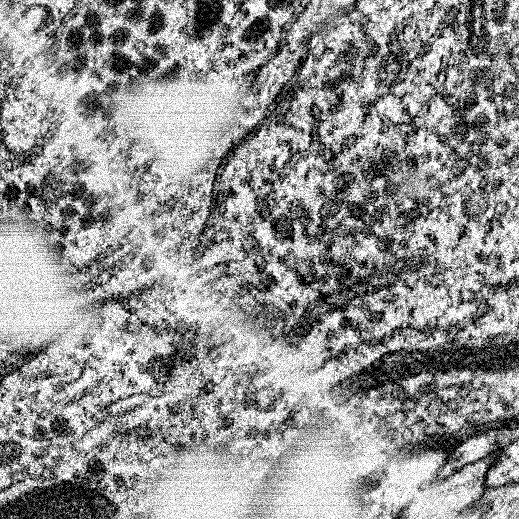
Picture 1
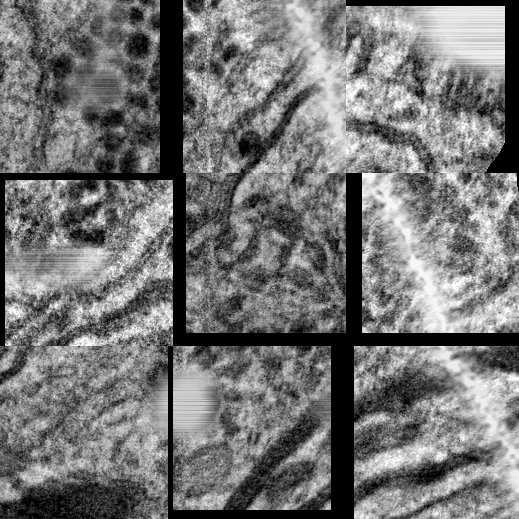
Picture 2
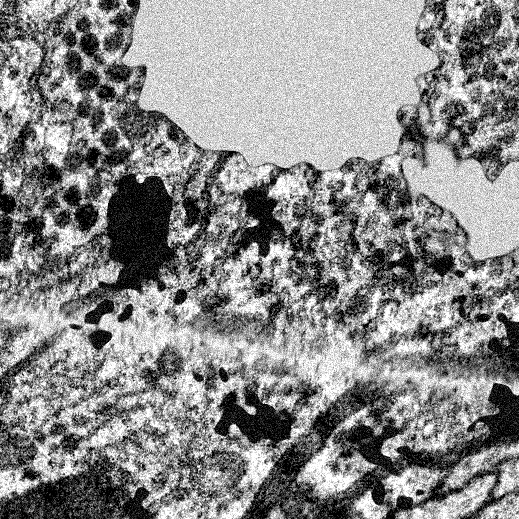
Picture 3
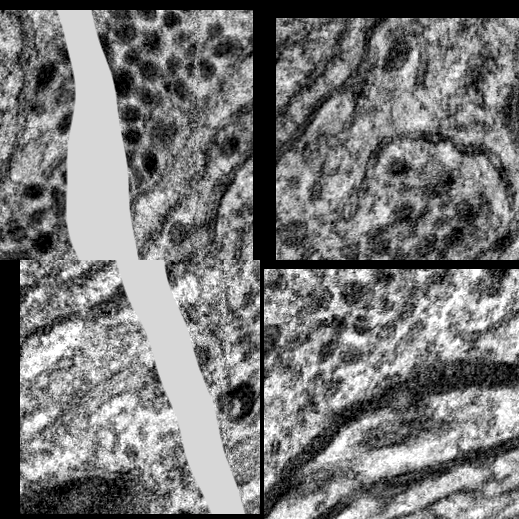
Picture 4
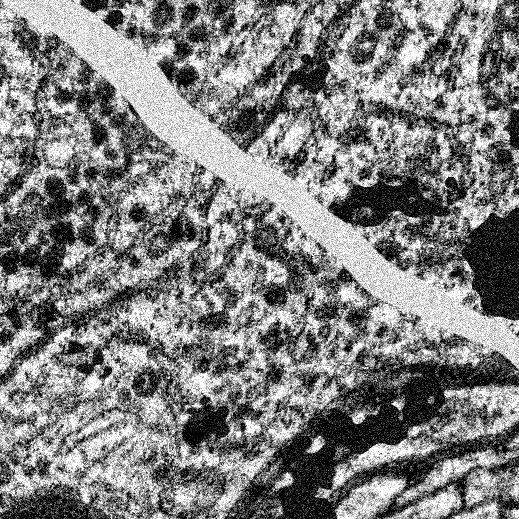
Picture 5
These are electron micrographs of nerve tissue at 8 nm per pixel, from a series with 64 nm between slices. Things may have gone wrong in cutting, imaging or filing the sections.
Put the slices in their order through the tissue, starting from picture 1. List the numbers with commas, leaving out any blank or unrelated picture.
1, 3, 5, 2, 4

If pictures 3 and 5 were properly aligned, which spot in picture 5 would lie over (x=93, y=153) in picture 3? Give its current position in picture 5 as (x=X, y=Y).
(x=96, y=168)

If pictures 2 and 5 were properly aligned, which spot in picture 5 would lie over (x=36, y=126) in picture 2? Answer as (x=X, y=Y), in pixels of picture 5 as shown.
(x=36, y=129)

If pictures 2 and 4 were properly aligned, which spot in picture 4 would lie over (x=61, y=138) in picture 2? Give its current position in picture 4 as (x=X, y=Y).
(x=29, y=150)

